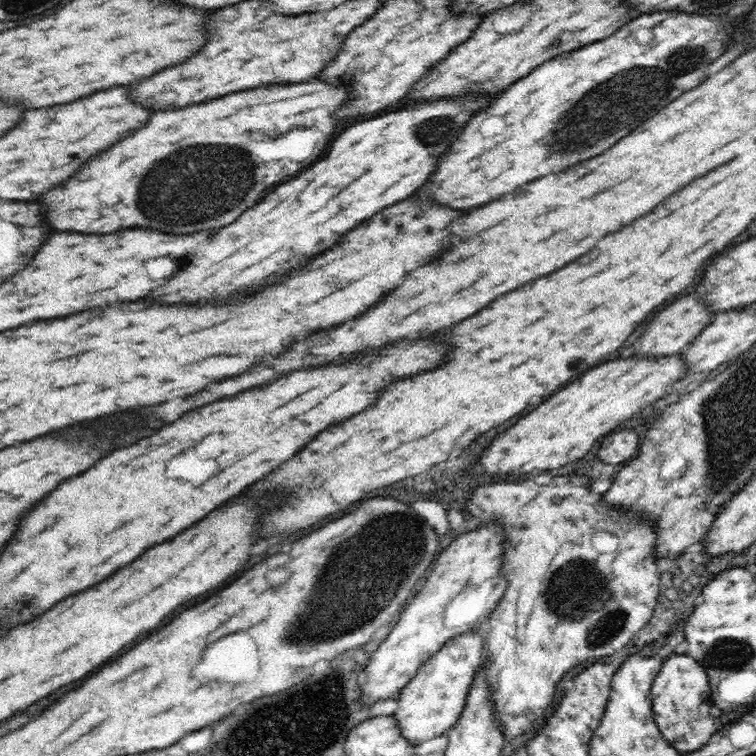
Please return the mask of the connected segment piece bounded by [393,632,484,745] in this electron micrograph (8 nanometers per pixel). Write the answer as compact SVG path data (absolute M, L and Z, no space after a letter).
M464 632L446 641L417 670L416 676L396 696L397 707L393 712L401 734L413 745L447 733L460 718L465 707L471 684L481 669L484 656L482 639L477 632Z

